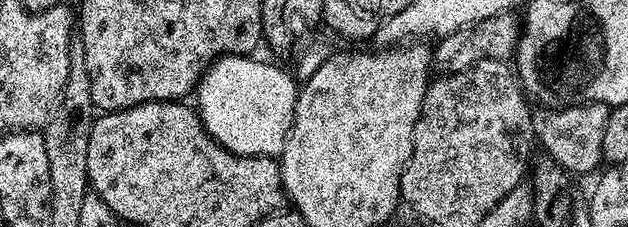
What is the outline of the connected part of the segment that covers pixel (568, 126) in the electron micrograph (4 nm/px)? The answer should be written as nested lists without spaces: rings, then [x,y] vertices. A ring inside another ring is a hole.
[[[590,102],[582,106],[565,106],[562,110],[540,108],[532,115],[532,132],[537,143],[544,145],[543,153],[560,165],[561,170],[572,174],[588,174],[596,165],[601,165],[604,153],[602,152],[602,136],[608,123],[609,107],[601,102]]]

